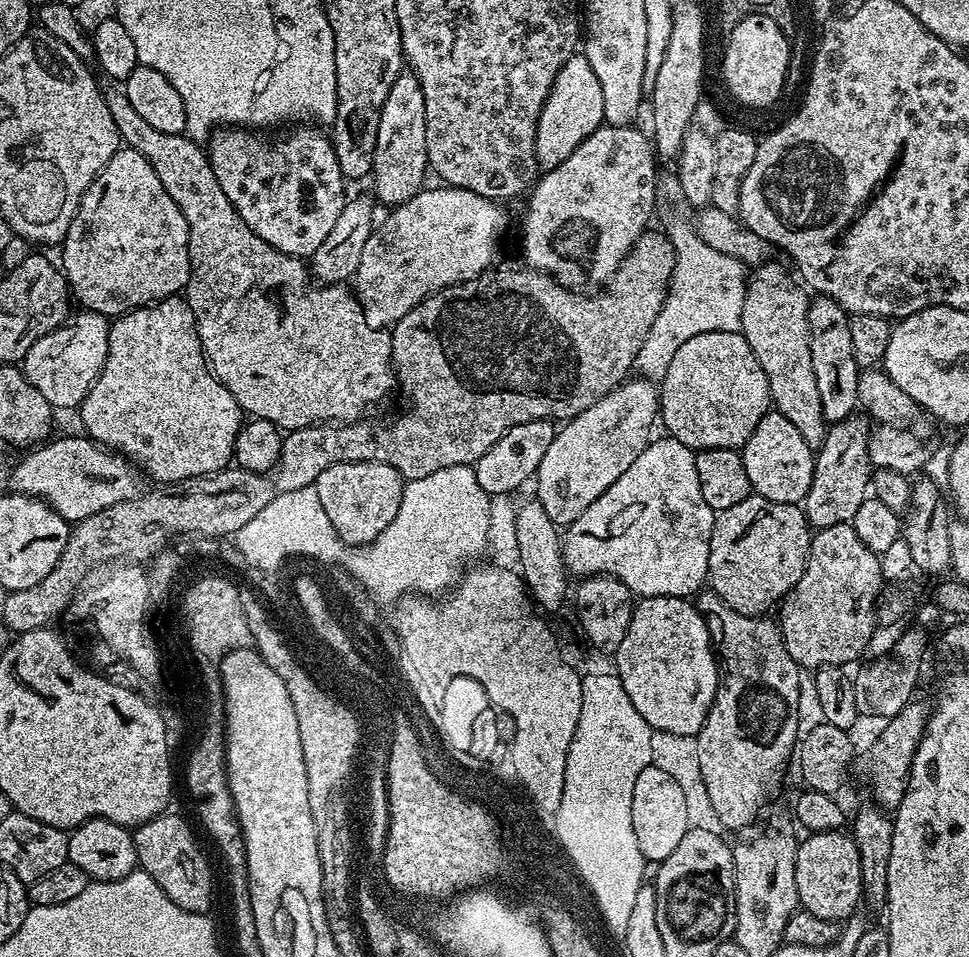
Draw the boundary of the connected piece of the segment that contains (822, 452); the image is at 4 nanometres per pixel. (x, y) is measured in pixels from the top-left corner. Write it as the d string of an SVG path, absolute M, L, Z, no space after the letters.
M849 418L831 425L824 444L815 453L812 466L812 485L805 494L802 507L809 525L819 530L828 526L847 524L858 514L858 506L869 499L874 466L868 460L870 427L864 420Z

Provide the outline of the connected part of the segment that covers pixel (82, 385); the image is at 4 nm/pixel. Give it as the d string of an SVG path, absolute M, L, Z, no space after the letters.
M80 310L73 315L70 322L38 338L22 361L25 378L52 404L53 409L79 409L98 378L102 366L106 362L110 334L110 320L107 316L99 316L97 312Z

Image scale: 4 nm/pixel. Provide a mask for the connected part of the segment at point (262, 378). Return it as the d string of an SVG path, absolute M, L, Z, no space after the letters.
M112 82L108 85L110 85L109 88L103 89L104 101L110 110L110 118L114 118L114 126L120 131L123 143L129 148L138 150L138 154L142 154L148 159L150 166L154 166L154 174L158 174L158 182L162 182L162 186L166 186L166 194L170 194L170 198L174 198L178 210L182 210L188 223L188 256L192 260L192 271L186 289L188 310L196 320L196 335L201 344L205 346L224 344L224 357L220 360L218 375L226 386L226 390L230 390L231 396L236 400L237 409L244 411L245 408L249 412L247 414L249 417L274 422L281 430L310 428L313 424L329 422L359 421L361 419L360 411L367 404L382 399L391 388L394 388L391 335L387 331L370 326L370 322L366 322L359 300L343 283L324 287L317 286L315 283L308 284L310 268L301 257L279 252L277 248L270 246L270 242L258 238L258 234L254 234L254 230L250 230L250 226L246 226L246 222L242 222L242 218L238 214L238 210L234 210L230 198L226 198L226 194L222 194L222 186L218 186L218 178L214 178L212 161L209 160L207 151L197 141L184 134L162 134L158 130L154 130L154 126L150 126L150 122L144 121L139 116L138 110L134 110L134 106L130 106L130 98L126 98L123 87L119 83Z

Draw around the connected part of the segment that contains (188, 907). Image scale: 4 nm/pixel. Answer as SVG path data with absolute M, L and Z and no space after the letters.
M161 814L156 819L139 825L132 832L132 841L136 847L136 858L139 867L182 910L187 912L207 913L212 904L212 868L192 833L192 828L180 816Z

